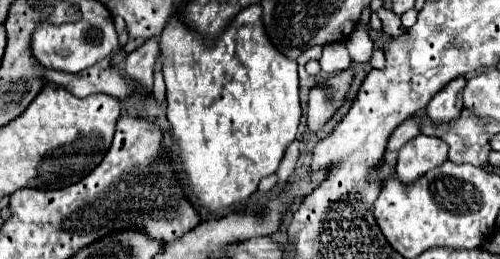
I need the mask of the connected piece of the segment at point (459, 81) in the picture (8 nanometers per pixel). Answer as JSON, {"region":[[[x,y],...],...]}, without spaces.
{"region":[[[465,76],[455,78],[451,84],[447,84],[447,88],[439,90],[431,102],[425,108],[425,114],[431,118],[431,122],[435,124],[453,124],[461,110],[463,110],[463,102],[461,102],[461,90],[465,86]]]}

